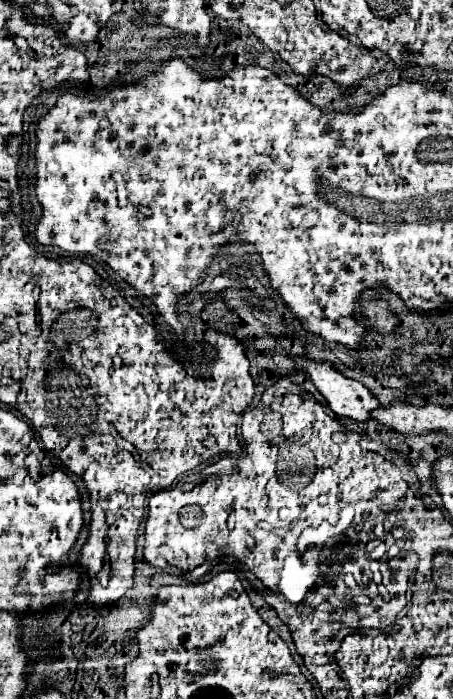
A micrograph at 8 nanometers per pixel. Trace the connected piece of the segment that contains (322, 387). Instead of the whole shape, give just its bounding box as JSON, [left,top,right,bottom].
[292,356,380,420]

